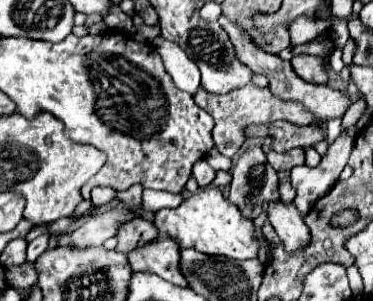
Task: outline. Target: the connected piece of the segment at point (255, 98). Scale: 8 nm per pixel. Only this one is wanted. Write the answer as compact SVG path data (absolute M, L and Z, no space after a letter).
M246 84L244 88L236 88L226 94L212 94L200 86L198 92L194 94L194 102L214 118L214 122L216 122L216 126L212 130L214 144L226 158L232 158L240 150L240 146L248 140L246 130L250 126L272 124L276 120L286 120L286 122L292 122L298 126L318 124L318 122L314 122L314 116L308 110L302 110L302 106L298 106L294 102L282 102L280 98L274 98L268 88L258 88L254 84Z

